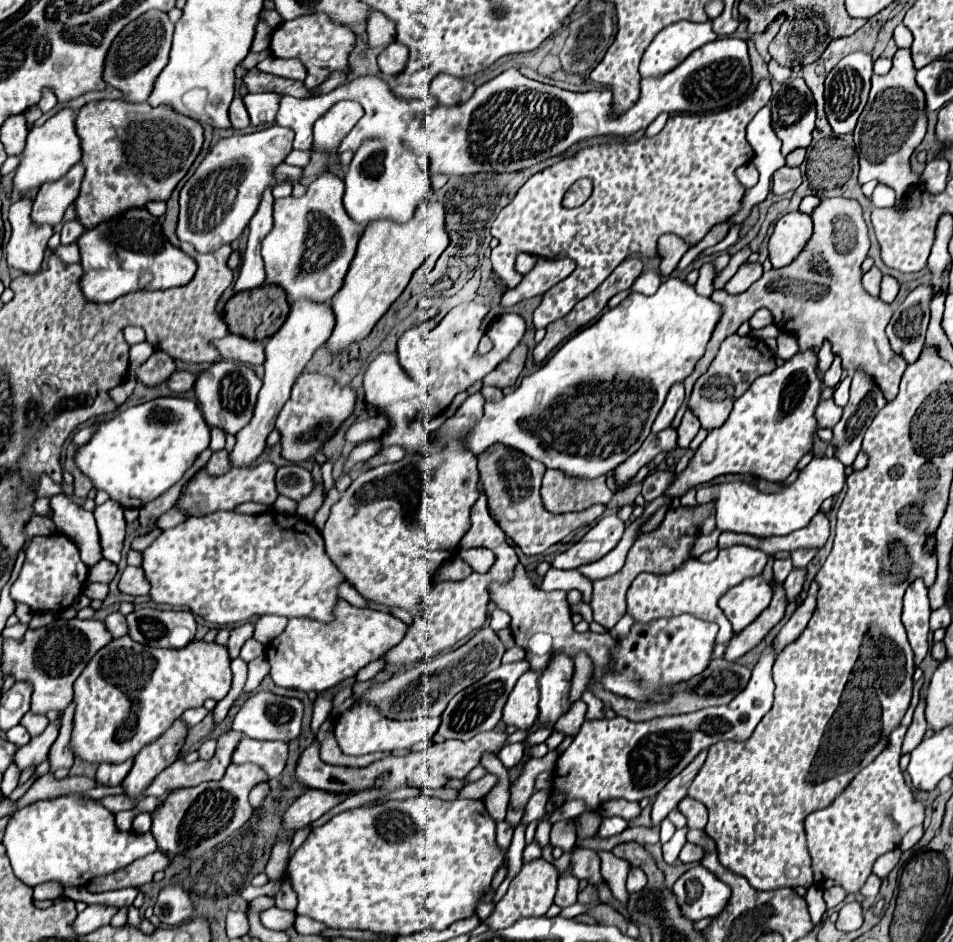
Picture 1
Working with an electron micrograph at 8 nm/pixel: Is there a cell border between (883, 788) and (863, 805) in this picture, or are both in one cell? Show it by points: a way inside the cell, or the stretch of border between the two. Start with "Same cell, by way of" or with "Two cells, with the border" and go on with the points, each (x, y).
Same cell, by way of (874, 797)

